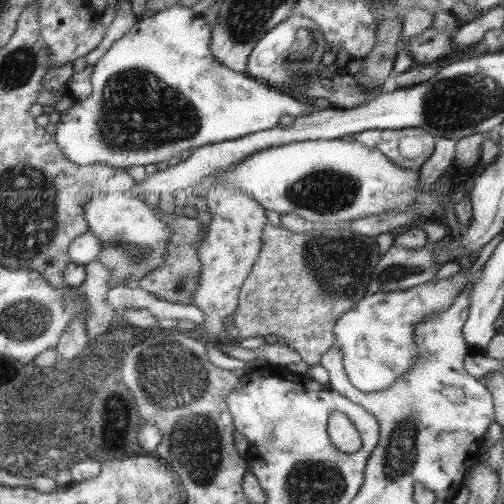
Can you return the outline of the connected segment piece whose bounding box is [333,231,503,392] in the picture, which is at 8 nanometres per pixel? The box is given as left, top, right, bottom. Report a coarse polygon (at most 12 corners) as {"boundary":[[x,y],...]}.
{"boundary":[[467,272],[367,294],[333,326],[349,384],[383,391],[417,359],[415,325],[447,309]]}

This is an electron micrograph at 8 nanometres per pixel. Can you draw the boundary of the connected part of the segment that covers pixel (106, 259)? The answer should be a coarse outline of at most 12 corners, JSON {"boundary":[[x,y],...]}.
{"boundary":[[129,192],[83,205],[98,262],[135,285],[162,266],[169,228]]}

